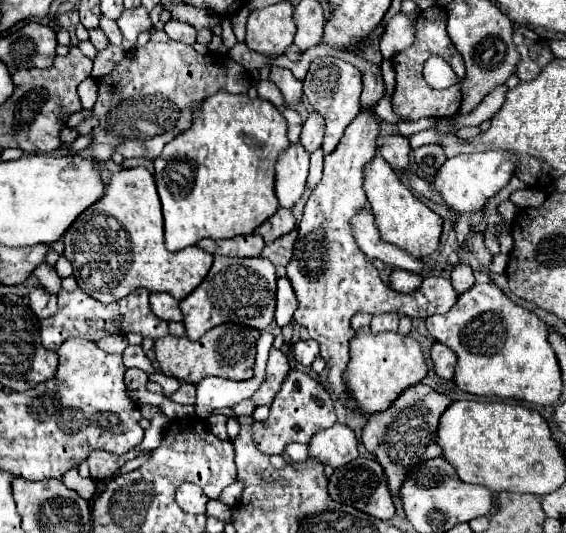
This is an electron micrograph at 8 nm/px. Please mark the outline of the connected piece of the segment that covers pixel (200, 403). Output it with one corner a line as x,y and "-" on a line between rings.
263,330
261,338
257,340
257,364
255,364
255,376
251,380
233,382
225,378
203,378
197,384
197,402
195,402
197,416
207,418
213,410
231,408
241,400
251,398
265,378
265,364
271,346
273,346
273,334
269,330

